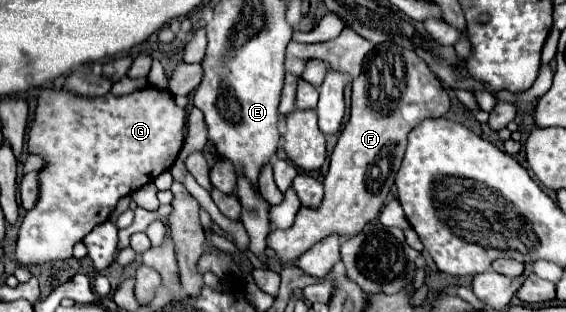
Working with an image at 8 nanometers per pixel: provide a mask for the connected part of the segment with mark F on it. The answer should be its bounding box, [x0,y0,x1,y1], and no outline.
[266,43,450,265]

